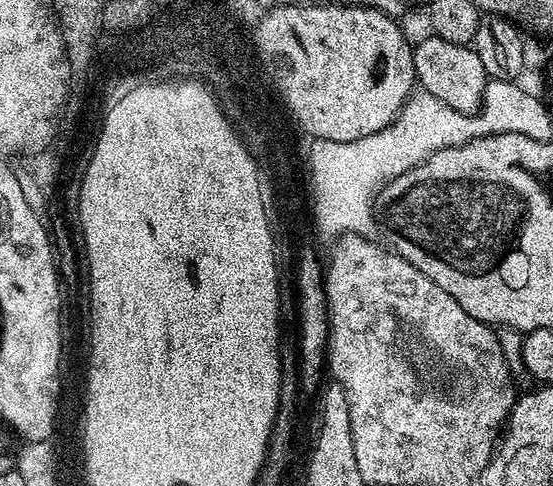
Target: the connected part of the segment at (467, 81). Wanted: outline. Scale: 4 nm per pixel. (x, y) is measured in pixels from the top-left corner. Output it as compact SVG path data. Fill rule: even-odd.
M431 33L428 34L428 39L414 44L413 65L418 86L437 97L437 101L445 101L449 109L461 115L471 115L482 108L489 76L485 73L485 65L481 65L481 57L477 57L474 46L453 45L453 41L445 41Z

